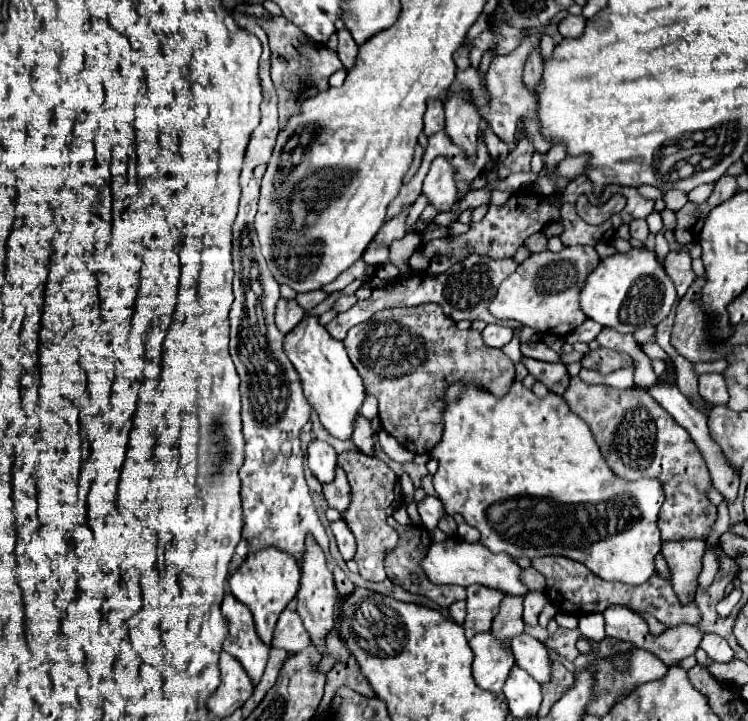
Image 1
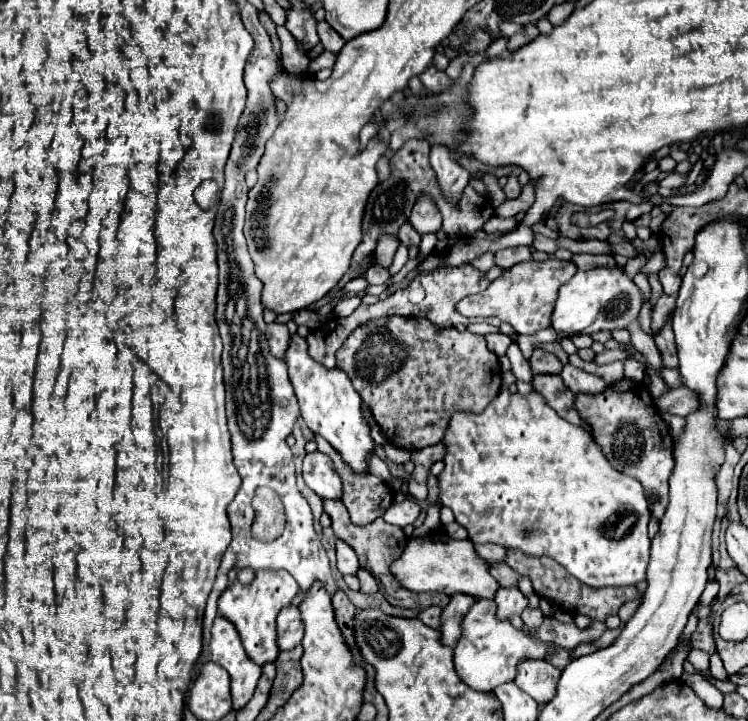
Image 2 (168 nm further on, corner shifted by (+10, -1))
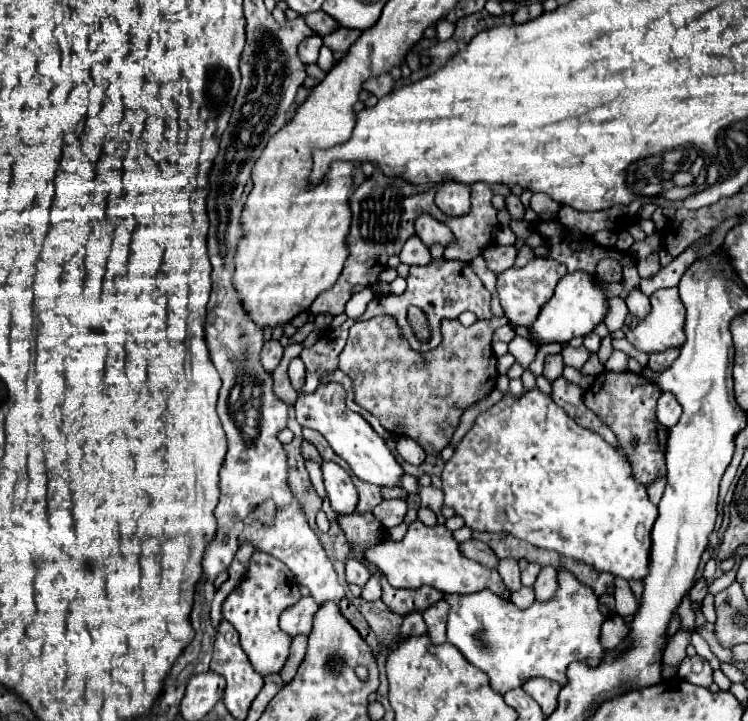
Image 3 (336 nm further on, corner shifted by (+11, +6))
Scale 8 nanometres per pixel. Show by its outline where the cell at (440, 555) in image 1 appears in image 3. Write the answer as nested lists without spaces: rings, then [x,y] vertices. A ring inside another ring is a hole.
[[[416,520],[408,526],[408,532],[400,542],[384,540],[376,548],[370,548],[366,552],[366,558],[386,574],[388,582],[394,588],[420,588],[426,584],[442,590],[444,594],[474,594],[480,590],[492,590],[494,594],[500,594],[504,600],[510,600],[510,592],[504,586],[500,574],[496,570],[480,566],[478,562],[468,560],[460,552],[460,546],[454,540],[452,532],[442,524],[426,526],[420,520]]]

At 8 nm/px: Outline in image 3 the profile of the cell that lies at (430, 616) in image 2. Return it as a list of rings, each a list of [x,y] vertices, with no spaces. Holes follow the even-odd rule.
[[[414,610],[414,612],[406,614],[402,628],[400,628],[400,634],[402,636],[414,636],[414,634],[422,634],[422,632],[426,632],[426,622],[422,618],[422,612]]]

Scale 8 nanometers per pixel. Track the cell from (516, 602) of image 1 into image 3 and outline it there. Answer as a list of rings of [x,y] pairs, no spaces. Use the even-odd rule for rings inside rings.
[[[500,560],[498,574],[500,574],[500,578],[504,580],[504,584],[508,586],[508,590],[510,590],[510,592],[516,592],[516,590],[520,590],[520,588],[522,588],[522,582],[520,582],[520,570],[518,570],[518,562]]]

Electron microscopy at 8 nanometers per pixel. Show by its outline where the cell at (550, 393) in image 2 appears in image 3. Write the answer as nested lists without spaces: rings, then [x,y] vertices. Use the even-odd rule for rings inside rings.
[[[562,376],[552,382],[552,394],[550,394],[552,400],[554,400],[560,408],[564,408],[566,414],[578,422],[578,426],[588,428],[588,430],[600,434],[608,444],[612,444],[612,446],[618,448],[616,436],[612,434],[612,430],[610,430],[604,422],[600,422],[600,418],[598,418],[592,410],[588,410],[588,408],[584,406],[582,394],[584,394],[584,390],[582,390],[578,384],[572,384],[572,382],[564,380]]]

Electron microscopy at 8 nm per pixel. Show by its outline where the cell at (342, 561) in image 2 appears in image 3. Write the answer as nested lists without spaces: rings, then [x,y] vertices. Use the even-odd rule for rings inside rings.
[[[346,558],[346,580],[348,582],[364,586],[368,578],[370,578],[370,572],[364,564],[360,564],[356,558]]]

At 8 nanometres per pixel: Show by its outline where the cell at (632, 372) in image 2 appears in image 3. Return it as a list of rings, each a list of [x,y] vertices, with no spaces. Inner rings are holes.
[[[614,350],[612,356],[608,358],[608,362],[604,364],[606,370],[610,372],[626,372],[628,370],[628,360],[630,356],[626,352],[620,352],[620,350]]]

